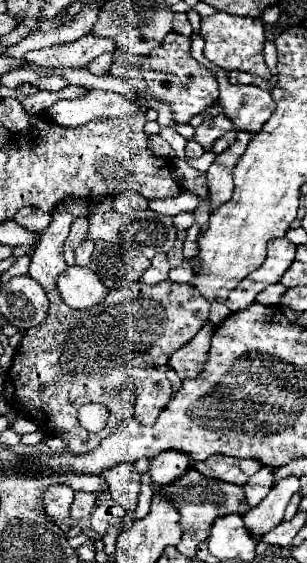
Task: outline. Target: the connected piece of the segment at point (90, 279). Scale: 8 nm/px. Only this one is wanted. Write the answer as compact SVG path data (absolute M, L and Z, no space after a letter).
M68 266L58 276L58 292L62 300L74 310L88 310L100 304L108 296L108 288L100 278L86 266Z

